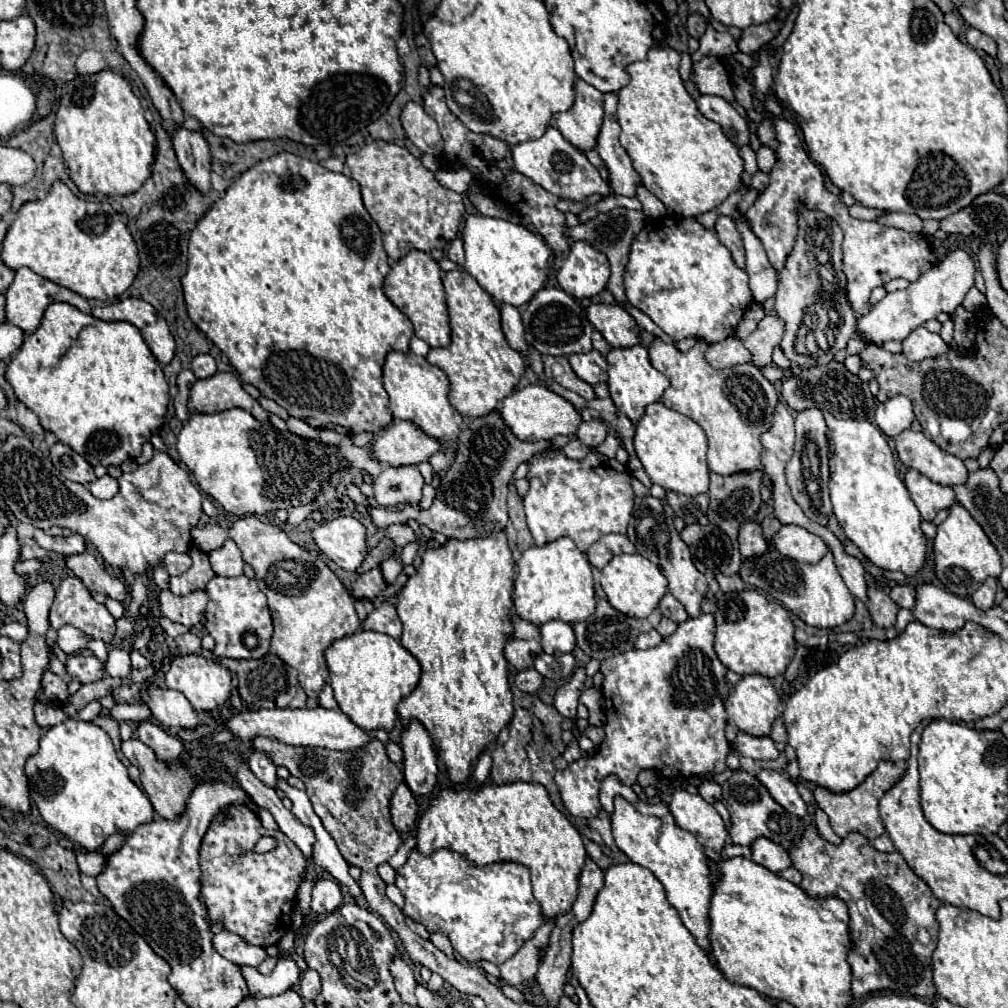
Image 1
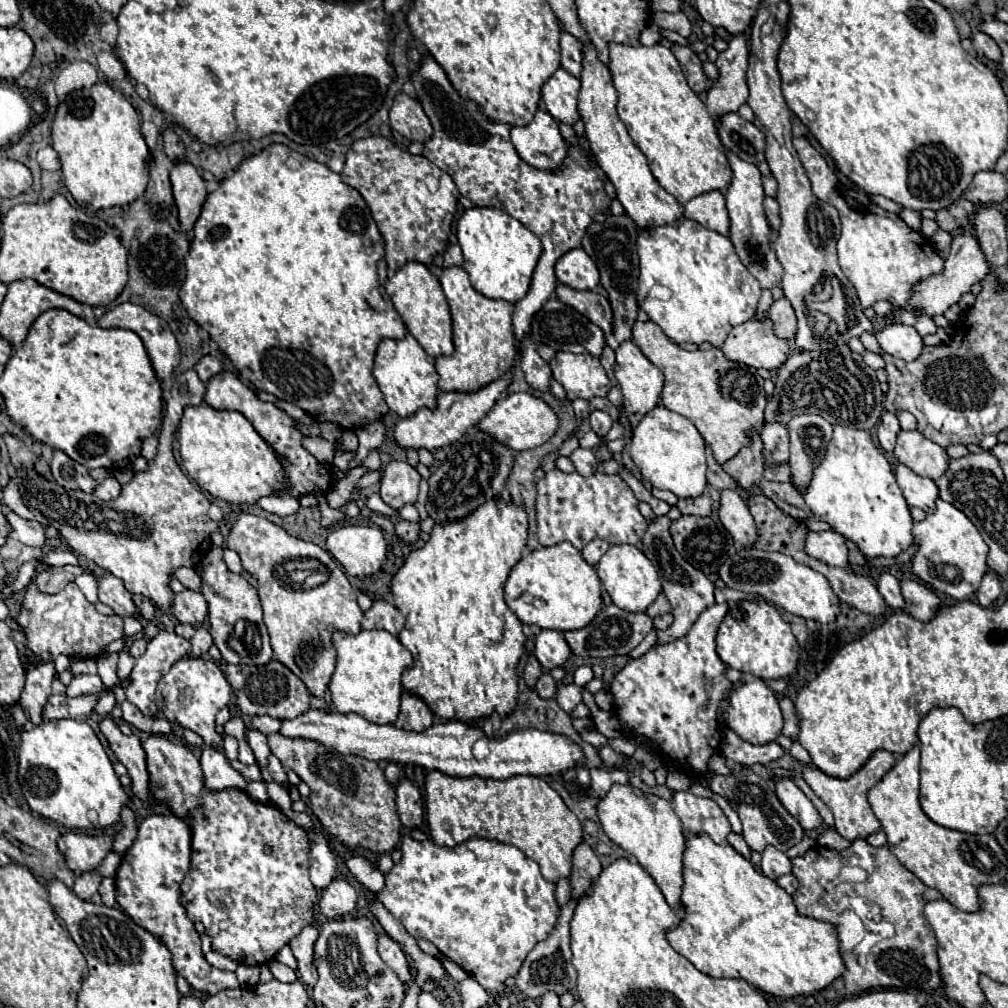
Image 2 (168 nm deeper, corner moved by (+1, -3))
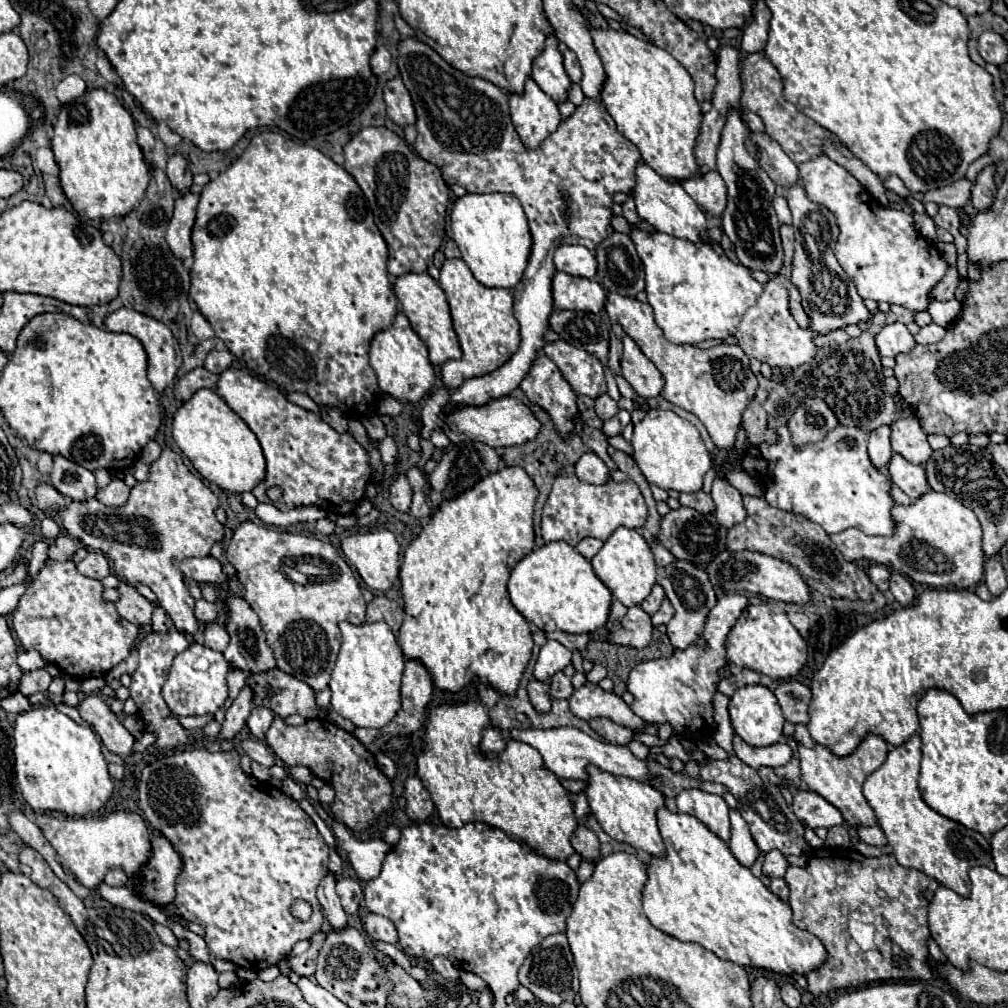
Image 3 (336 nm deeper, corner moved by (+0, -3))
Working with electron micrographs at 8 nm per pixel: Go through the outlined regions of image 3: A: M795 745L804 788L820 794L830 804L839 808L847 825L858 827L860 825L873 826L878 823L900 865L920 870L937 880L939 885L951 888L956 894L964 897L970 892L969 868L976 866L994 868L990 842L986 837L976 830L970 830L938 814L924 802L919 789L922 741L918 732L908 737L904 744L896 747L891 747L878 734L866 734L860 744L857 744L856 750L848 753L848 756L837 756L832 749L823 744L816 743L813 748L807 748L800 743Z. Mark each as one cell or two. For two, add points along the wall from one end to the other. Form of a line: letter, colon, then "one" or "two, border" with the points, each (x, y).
A: two, border (890, 746), (881, 764), (861, 783), (861, 791), (877, 822)

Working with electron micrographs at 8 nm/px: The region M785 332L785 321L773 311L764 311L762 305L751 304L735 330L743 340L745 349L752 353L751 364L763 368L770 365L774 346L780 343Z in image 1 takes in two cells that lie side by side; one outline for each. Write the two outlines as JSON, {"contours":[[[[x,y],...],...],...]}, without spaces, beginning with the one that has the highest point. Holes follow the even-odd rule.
{"contours":[[[[752,303],[748,310],[745,311],[741,321],[739,321],[734,332],[735,335],[742,340],[745,337],[748,337],[748,335],[750,335],[750,333],[756,329],[756,326],[759,324],[760,319],[762,319],[764,315],[765,311],[764,308],[762,308],[762,305]]],[[[765,311],[756,329],[743,339],[745,349],[752,353],[751,364],[763,368],[770,365],[774,346],[780,343],[785,332],[785,321],[780,320],[773,311]]]]}

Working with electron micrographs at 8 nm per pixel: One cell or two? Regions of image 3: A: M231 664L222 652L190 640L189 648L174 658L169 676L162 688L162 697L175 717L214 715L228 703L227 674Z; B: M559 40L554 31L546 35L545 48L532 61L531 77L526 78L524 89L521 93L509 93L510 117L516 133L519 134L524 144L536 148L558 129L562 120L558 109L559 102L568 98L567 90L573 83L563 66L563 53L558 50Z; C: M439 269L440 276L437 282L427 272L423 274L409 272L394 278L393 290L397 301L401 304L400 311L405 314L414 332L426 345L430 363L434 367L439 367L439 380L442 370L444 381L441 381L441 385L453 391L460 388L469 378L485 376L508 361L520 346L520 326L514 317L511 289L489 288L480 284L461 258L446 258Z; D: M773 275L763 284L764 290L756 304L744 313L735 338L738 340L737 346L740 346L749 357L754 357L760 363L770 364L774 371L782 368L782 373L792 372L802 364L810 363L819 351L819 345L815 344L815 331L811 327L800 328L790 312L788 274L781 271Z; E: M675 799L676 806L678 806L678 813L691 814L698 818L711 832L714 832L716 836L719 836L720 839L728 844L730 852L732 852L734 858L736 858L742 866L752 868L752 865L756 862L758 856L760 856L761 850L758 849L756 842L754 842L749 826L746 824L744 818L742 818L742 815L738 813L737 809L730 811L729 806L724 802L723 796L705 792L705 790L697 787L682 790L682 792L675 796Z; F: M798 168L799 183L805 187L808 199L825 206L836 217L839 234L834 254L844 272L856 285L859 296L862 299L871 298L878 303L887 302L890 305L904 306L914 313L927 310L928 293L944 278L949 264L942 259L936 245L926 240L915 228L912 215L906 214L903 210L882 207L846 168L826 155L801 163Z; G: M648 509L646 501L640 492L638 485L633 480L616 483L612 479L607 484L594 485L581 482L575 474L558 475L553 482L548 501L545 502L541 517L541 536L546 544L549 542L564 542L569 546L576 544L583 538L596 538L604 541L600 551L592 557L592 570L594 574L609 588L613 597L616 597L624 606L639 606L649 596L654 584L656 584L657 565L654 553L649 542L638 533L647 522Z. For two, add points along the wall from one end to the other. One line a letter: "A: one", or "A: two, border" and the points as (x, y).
A: one
B: two, border (530, 77), (544, 91), (557, 104)
C: two, border (437, 280), (449, 306), (453, 330), (462, 353), (458, 359), (448, 359), (439, 367)
D: one
E: two, border (729, 810), (730, 837), (727, 842)
F: one
G: two, border (637, 531), (631, 527), (620, 525), (605, 541)

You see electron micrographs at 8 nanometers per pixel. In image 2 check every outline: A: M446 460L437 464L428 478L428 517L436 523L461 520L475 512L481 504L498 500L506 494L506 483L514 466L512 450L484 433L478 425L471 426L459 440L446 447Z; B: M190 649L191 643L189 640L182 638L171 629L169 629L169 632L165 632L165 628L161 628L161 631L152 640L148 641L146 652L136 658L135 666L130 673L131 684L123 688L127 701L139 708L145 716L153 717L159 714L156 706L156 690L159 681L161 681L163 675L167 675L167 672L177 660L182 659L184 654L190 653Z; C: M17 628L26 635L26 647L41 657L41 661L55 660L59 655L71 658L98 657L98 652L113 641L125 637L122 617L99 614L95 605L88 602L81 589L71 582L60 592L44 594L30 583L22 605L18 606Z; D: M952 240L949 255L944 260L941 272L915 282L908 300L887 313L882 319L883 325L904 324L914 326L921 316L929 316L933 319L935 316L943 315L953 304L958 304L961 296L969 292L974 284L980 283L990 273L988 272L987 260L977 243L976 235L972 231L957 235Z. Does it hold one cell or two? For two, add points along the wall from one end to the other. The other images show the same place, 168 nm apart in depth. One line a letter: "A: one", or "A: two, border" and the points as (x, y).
A: one
B: one
C: one
D: one

